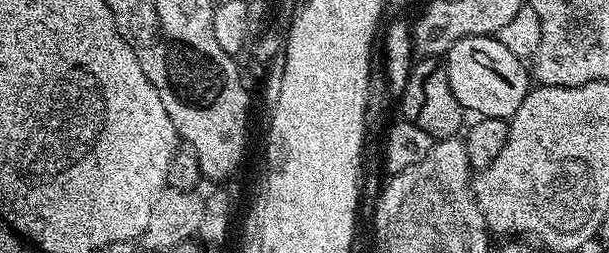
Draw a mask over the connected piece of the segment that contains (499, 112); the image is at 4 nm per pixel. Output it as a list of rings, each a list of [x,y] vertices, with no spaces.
[[[496,36],[464,37],[463,40],[456,41],[447,54],[447,64],[451,91],[455,91],[455,99],[459,99],[462,109],[477,117],[513,118],[531,88],[531,73],[526,62],[511,55],[511,51],[507,51],[507,47],[503,47],[503,43],[499,43]]]

